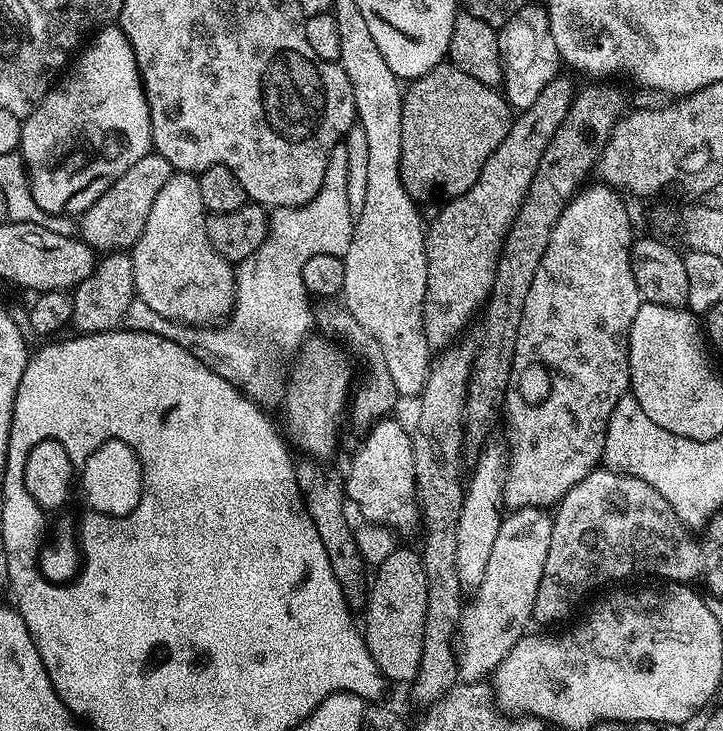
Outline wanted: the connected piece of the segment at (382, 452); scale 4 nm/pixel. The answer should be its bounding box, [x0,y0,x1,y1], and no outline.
[342,418,421,534]

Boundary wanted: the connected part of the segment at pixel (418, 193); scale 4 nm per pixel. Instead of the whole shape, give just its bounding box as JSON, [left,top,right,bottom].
[400,62,514,202]

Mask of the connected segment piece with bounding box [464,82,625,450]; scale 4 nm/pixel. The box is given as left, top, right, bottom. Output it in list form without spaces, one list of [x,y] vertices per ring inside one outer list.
[[[611,83],[589,84],[592,84],[589,88],[581,87],[577,91],[570,110],[566,110],[566,118],[562,118],[562,126],[558,126],[554,138],[550,138],[550,146],[546,146],[538,161],[534,182],[530,182],[530,190],[526,190],[526,198],[500,246],[494,286],[482,309],[484,329],[476,344],[464,407],[464,442],[469,449],[483,448],[491,437],[488,435],[492,432],[492,423],[498,420],[514,362],[514,346],[522,322],[522,310],[526,306],[526,294],[530,294],[530,282],[534,282],[538,262],[542,262],[542,254],[546,254],[546,246],[550,246],[550,234],[554,234],[554,226],[558,226],[558,218],[562,218],[572,197],[589,179],[588,172],[590,176],[597,160],[603,156],[606,142],[625,111],[624,96],[608,85]]]

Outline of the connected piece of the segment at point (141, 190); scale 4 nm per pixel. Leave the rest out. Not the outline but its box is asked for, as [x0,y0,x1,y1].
[78,150,173,253]

